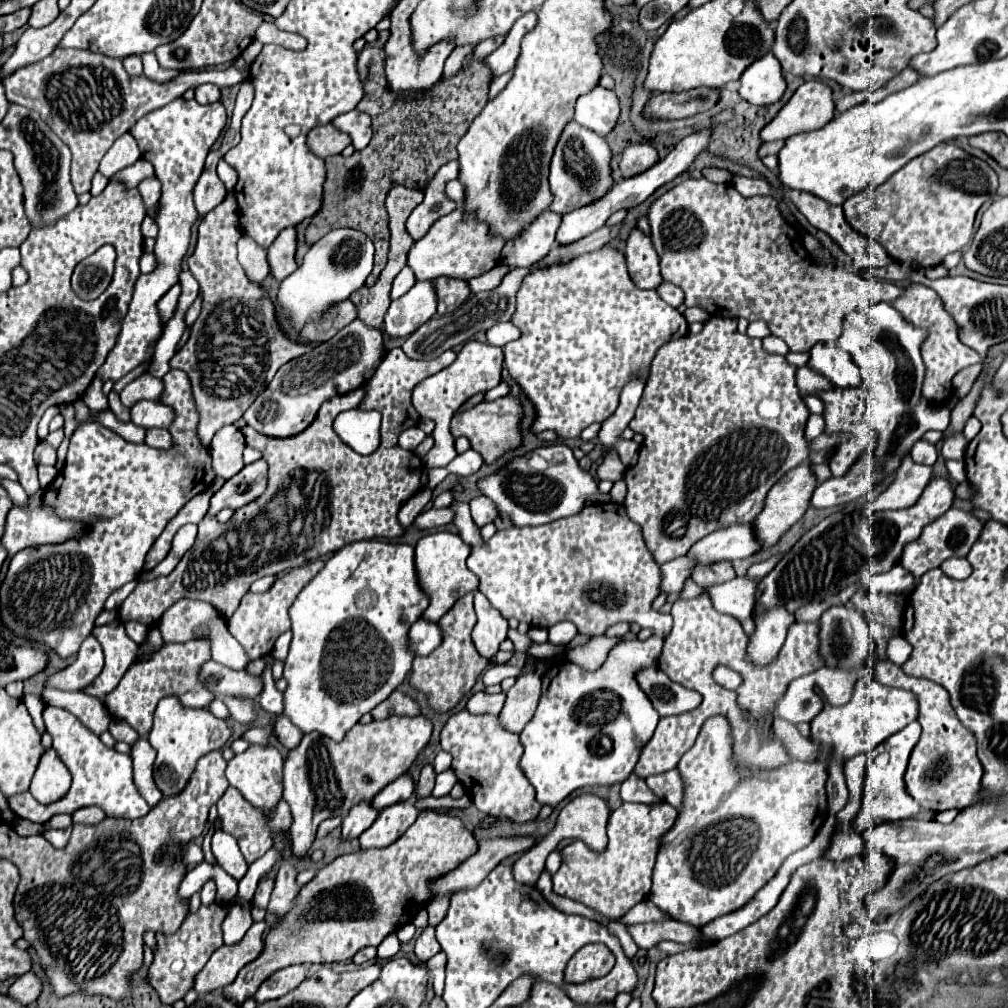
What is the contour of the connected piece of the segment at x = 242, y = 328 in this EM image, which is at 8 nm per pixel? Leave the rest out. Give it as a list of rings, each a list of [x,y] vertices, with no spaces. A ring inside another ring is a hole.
[[[228,194],[224,202],[200,222],[198,244],[188,258],[188,266],[192,276],[200,282],[204,296],[202,312],[192,324],[188,342],[170,360],[170,366],[184,370],[192,382],[196,412],[200,416],[197,436],[206,448],[216,430],[232,424],[244,414],[282,364],[314,348],[292,342],[280,332],[274,318],[274,306],[266,292],[246,278],[236,260],[236,242],[240,236],[236,198]],[[216,334],[222,336],[222,340],[216,342]],[[232,334],[238,334],[238,340],[232,340]]]

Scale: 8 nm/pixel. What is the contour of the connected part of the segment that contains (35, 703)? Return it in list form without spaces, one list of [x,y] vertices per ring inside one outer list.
[[[26,695],[22,698],[22,701],[28,708],[28,712],[33,718],[34,725],[36,726],[39,733],[42,735],[45,732],[46,727],[42,717],[44,705],[42,704],[41,697]]]

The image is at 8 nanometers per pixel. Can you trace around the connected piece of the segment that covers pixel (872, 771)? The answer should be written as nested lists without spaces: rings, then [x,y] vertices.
[[[912,722],[912,724],[904,726],[902,732],[892,734],[886,742],[882,742],[880,746],[876,746],[870,752],[868,770],[866,770],[866,784],[864,784],[864,798],[862,798],[862,812],[854,820],[856,830],[866,832],[880,822],[902,820],[902,818],[914,818],[916,816],[916,812],[918,812],[916,800],[906,790],[904,772],[906,772],[906,766],[908,766],[910,752],[916,746],[918,738],[920,738],[920,724]]]

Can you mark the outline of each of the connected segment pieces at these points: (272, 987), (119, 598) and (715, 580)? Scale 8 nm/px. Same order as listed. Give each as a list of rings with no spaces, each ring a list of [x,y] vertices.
[[[296,964],[296,966],[288,966],[284,970],[274,972],[266,982],[262,982],[262,986],[256,990],[254,998],[256,1002],[266,1002],[272,998],[280,998],[284,996],[288,990],[296,988],[304,978],[306,978],[306,970],[308,964]]]
[[[132,580],[132,582],[128,582],[128,584],[124,584],[122,588],[118,588],[108,600],[106,600],[106,610],[118,610],[118,606],[124,602],[124,598],[136,588],[136,584],[138,584],[138,580]]]
[[[718,562],[716,566],[706,566],[704,570],[696,570],[692,574],[694,582],[702,588],[710,588],[714,584],[724,584],[728,580],[734,580],[736,578],[736,572],[732,568],[730,562]]]

